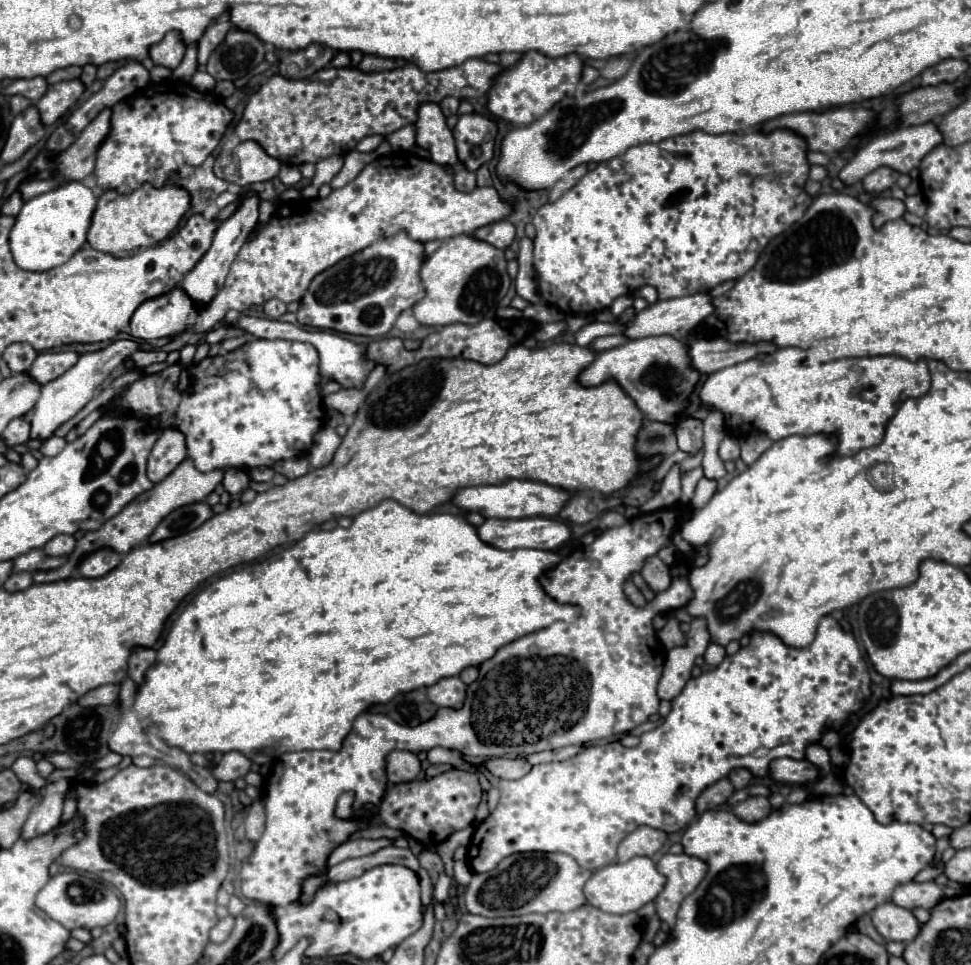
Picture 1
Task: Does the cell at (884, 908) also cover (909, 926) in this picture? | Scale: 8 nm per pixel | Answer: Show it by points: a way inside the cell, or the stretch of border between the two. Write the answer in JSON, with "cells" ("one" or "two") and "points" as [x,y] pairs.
{"cells":"one","points":[[895,921]]}

